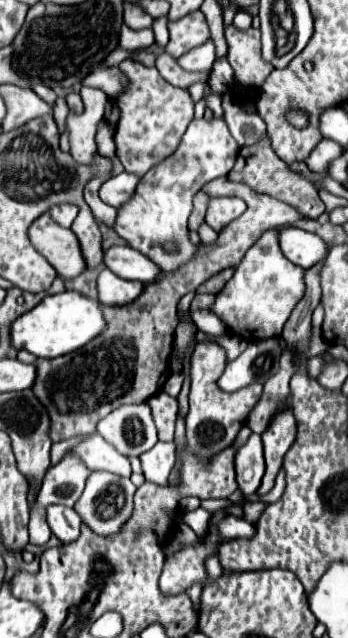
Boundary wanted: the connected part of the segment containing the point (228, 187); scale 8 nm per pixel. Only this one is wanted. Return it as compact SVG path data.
M226 177L210 181L208 185L204 185L204 191L208 191L212 197L242 197L248 209L234 223L222 229L214 245L204 247L200 243L194 261L174 273L162 273L160 281L146 285L144 293L132 305L104 307L108 329L100 337L84 345L84 349L78 349L76 353L68 353L64 357L36 359L38 377L32 391L50 413L52 441L90 435L96 431L96 423L110 411L118 409L120 405L144 403L152 395L162 391L164 383L172 375L168 355L172 353L174 329L178 325L178 301L186 293L194 293L212 275L228 267L236 267L242 261L244 253L258 241L264 231L280 229L284 225L288 227L304 219L304 215L300 215L300 211L292 205L282 203L270 195L256 193L242 183L228 181Z

